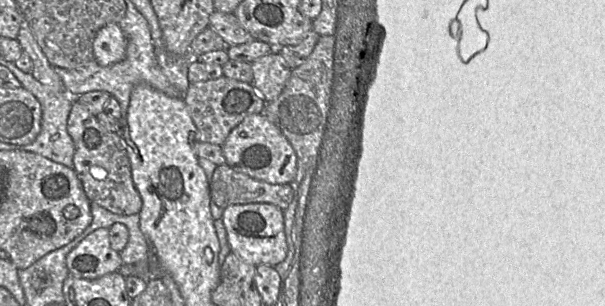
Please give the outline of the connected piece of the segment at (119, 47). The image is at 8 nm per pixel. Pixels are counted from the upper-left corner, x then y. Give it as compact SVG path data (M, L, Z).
M107 24L96 34L93 52L96 62L101 66L109 66L125 58L127 39L117 24Z

